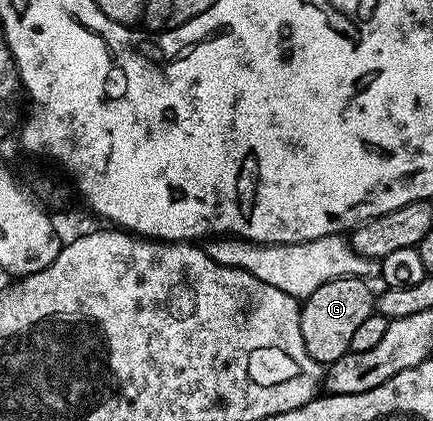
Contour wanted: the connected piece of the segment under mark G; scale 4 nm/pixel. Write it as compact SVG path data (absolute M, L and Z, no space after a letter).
M338 278L334 282L326 282L326 286L318 286L318 290L301 303L302 342L306 342L306 350L314 362L327 366L349 352L350 341L354 339L358 326L374 314L376 296L372 287L366 280Z

